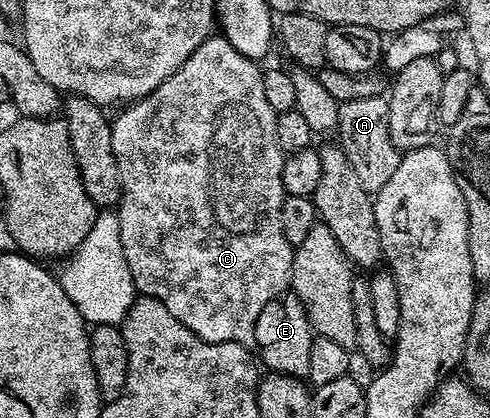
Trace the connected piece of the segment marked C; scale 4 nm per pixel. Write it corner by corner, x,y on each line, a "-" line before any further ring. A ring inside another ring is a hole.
212,34
201,45
197,45
197,49
193,49
193,53
187,58
185,65
181,65
181,69
177,69
177,73
173,73
157,89
153,89
153,93
149,93
143,99
134,100
130,105
124,106
120,110
123,112
117,117
114,116
111,124
113,157
117,157
117,170
121,172
121,189
123,190
123,196
117,208
119,224
121,225
121,249
125,249
125,261
129,261
129,273
133,273
136,292
140,296
148,295
157,301
161,301
161,305
165,305
165,309
169,309
169,313
173,313
173,317
177,317
177,321
181,321
181,325
185,325
185,329
189,329
197,337
201,337
210,343
236,343
248,349
256,346
255,326
257,325
257,317
261,317
261,309
265,309
265,305
269,305
269,301
278,299
280,295
288,290
291,282
291,256
293,254
293,248
289,245
289,241
285,241
285,232
281,229
281,205
285,194
281,185
281,169
283,168
285,153
277,145
277,133
275,132
277,112
271,108
269,101
265,101
263,71
259,66
260,64
256,60
237,53
237,49
233,49
233,45
229,45
229,41
223,38
222,34

